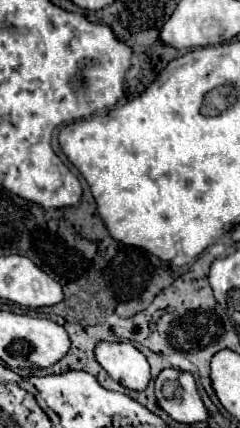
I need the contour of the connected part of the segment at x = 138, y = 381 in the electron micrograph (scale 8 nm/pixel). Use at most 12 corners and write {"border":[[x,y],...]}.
{"border":[[131,342],[97,344],[97,362],[127,390],[145,390],[147,358]]}

